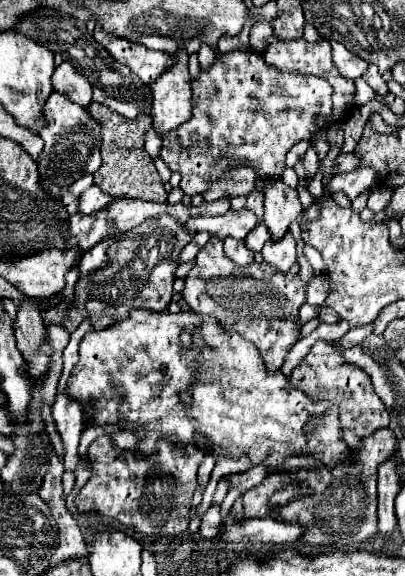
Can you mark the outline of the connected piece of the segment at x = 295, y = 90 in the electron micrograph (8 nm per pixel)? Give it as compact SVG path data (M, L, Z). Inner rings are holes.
M232 50L232 52L226 52L226 54L220 54L216 56L214 64L208 68L208 70L200 70L200 74L196 78L192 78L192 118L186 120L180 128L168 132L168 136L162 136L162 148L160 148L160 158L166 162L166 166L172 170L172 172L180 172L182 174L182 182L180 182L180 188L192 196L192 194L202 194L208 190L208 184L212 180L218 180L224 172L236 168L236 166L250 166L252 170L256 170L262 178L274 178L274 176L282 176L284 172L284 160L286 160L286 154L288 150L298 142L298 140L310 140L312 134L316 130L320 130L316 126L316 118L330 118L332 116L332 86L324 80L324 78L316 78L316 76L302 76L302 74L282 74L274 68L270 68L262 56L254 50Z

